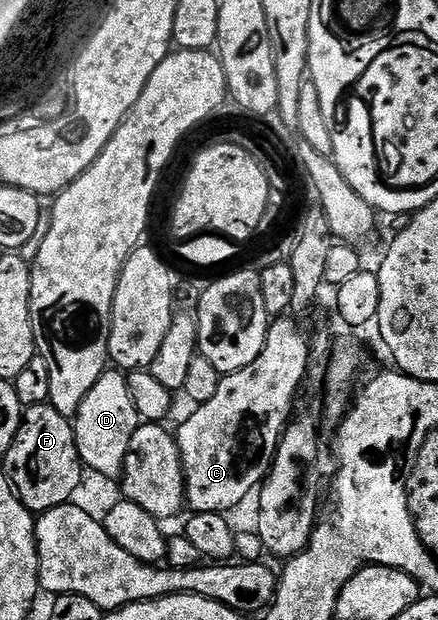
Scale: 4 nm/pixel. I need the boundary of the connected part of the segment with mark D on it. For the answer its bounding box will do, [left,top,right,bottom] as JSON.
[72,367,140,479]

